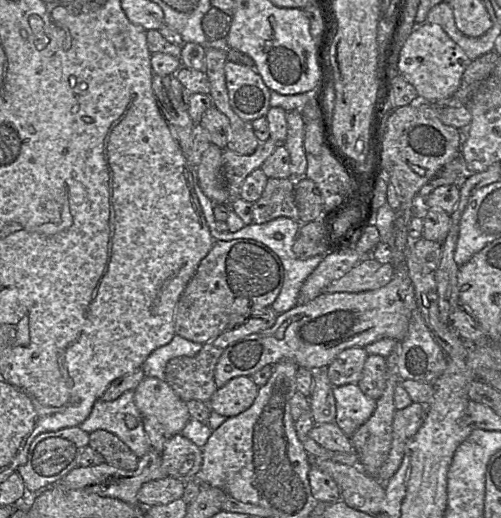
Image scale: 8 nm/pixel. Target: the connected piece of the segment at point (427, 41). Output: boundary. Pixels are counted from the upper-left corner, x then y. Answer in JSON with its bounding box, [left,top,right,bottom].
[399,24,472,102]

